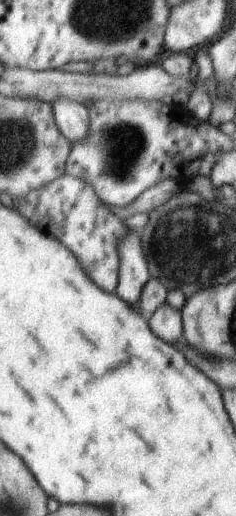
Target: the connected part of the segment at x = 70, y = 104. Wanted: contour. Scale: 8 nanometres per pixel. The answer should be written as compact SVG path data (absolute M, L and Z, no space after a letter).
M58 97L52 104L57 120L57 126L71 143L80 141L86 137L88 130L88 110L89 107L83 103L71 101L66 97Z

